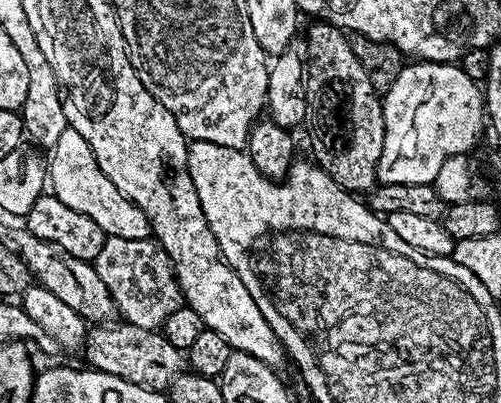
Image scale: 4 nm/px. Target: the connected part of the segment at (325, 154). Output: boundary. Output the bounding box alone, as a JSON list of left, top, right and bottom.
[304,20,384,194]

